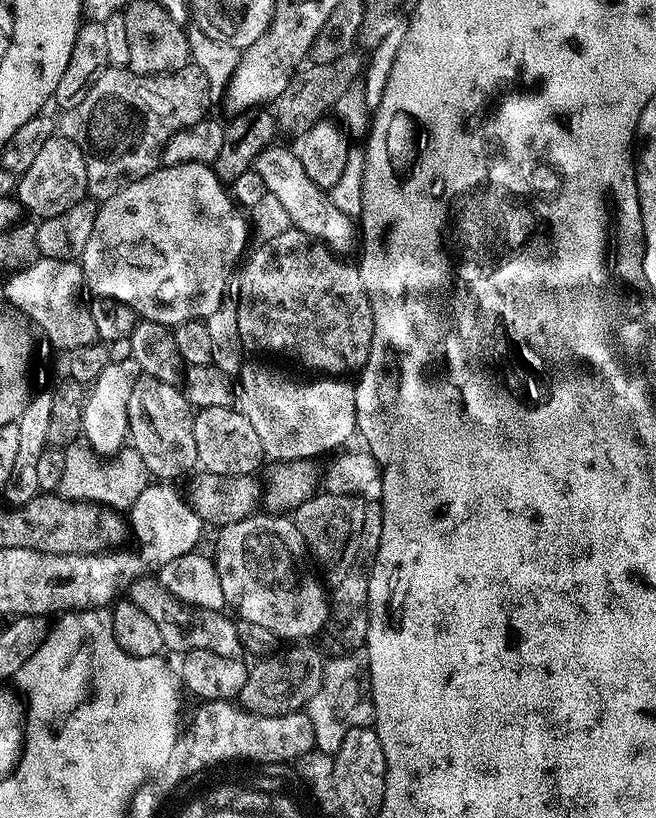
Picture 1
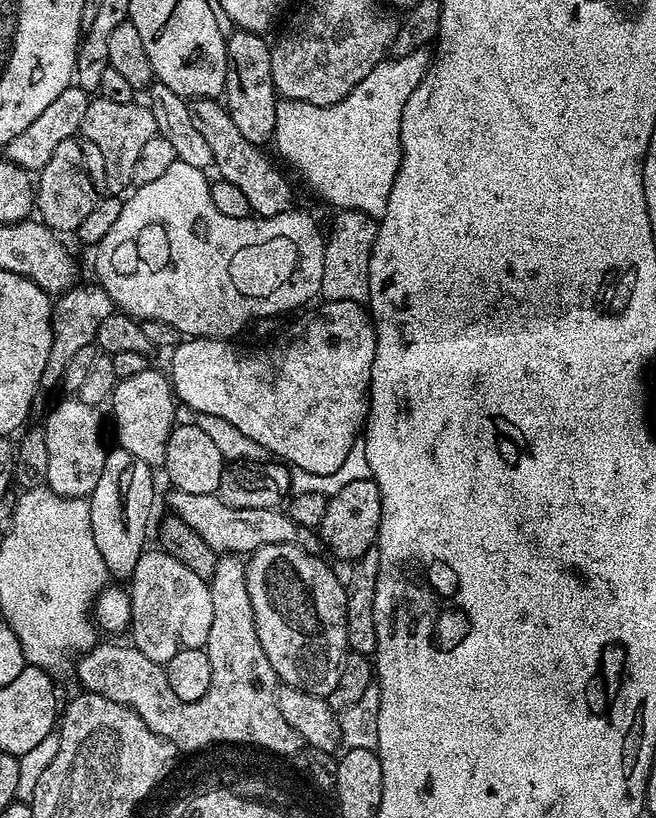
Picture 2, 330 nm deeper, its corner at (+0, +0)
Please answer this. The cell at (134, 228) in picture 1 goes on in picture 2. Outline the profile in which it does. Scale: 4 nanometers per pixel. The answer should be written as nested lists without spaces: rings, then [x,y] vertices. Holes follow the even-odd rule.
[[[176,160],[174,166],[169,166],[154,182],[146,182],[135,189],[132,197],[127,197],[122,206],[122,214],[118,214],[118,222],[110,229],[110,234],[102,238],[102,242],[95,249],[96,272],[100,287],[106,290],[113,305],[119,311],[139,318],[141,321],[157,320],[174,326],[181,334],[188,338],[232,338],[235,332],[240,332],[248,323],[263,321],[265,318],[273,318],[279,312],[288,312],[291,308],[300,308],[307,300],[312,300],[321,295],[322,264],[325,246],[325,233],[316,225],[312,216],[304,212],[289,210],[277,216],[262,216],[253,218],[226,218],[218,206],[212,201],[212,189],[210,180],[201,169],[190,166],[186,162]]]

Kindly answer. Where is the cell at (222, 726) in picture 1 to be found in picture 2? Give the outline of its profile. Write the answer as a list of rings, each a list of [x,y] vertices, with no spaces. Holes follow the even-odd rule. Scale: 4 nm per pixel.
[[[236,554],[221,555],[210,587],[214,618],[210,622],[206,651],[214,678],[210,678],[210,690],[206,690],[198,702],[182,702],[182,698],[170,690],[165,665],[154,663],[127,643],[100,642],[80,656],[76,672],[84,683],[83,687],[133,708],[154,734],[166,738],[175,747],[196,748],[208,744],[209,740],[234,739],[259,741],[259,744],[279,749],[279,752],[296,754],[305,747],[305,742],[298,730],[282,718],[278,706],[278,677],[270,666],[270,658],[266,658],[266,650],[262,650],[262,642],[258,640],[245,561]]]

